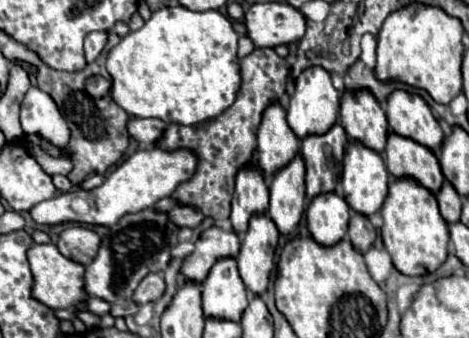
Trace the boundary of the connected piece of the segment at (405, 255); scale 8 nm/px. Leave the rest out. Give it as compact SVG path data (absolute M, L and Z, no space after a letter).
M393 179L381 215L381 237L397 271L401 271L403 275L421 277L433 273L445 263L449 255L449 227L443 221L437 209L435 195L431 191L411 179Z

